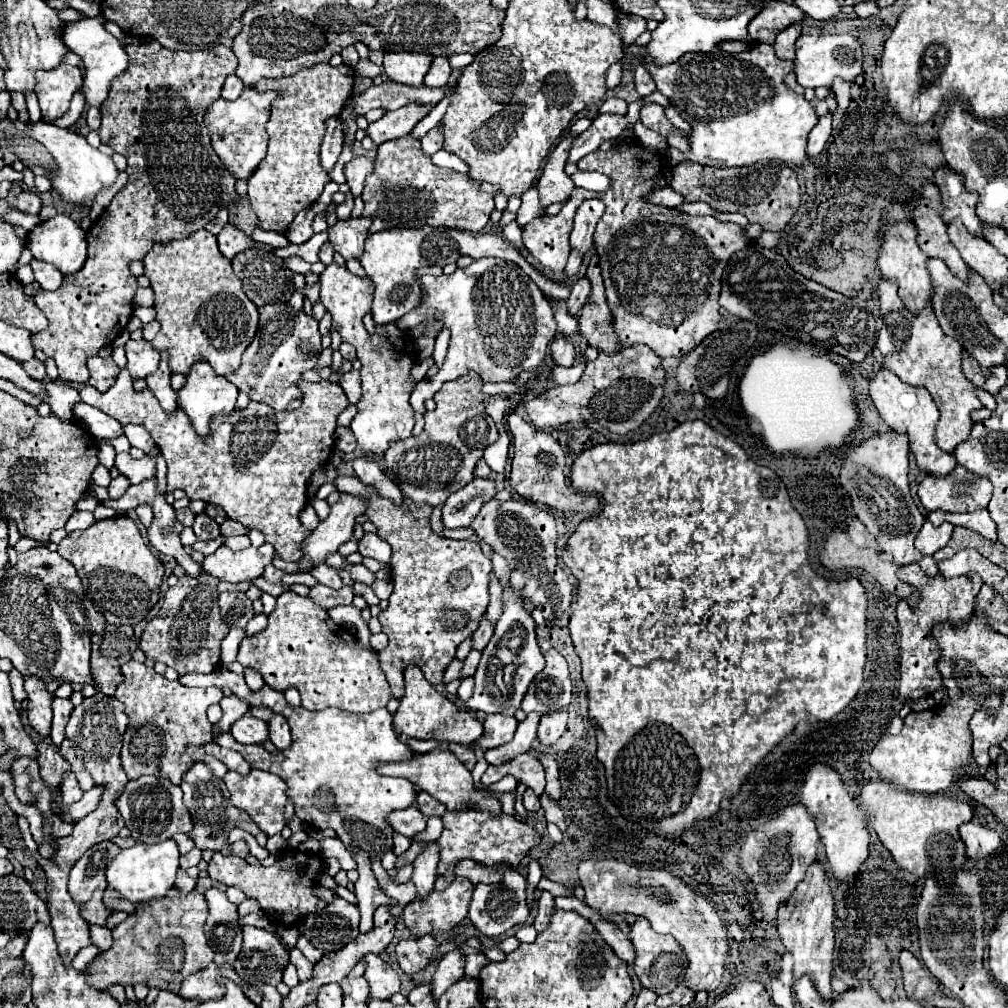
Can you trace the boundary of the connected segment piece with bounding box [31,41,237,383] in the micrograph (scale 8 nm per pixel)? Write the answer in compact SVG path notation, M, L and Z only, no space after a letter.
M141 41L141 43L133 43L133 45L125 45L127 49L127 55L131 57L131 65L127 67L127 73L123 73L123 77L117 77L115 79L115 85L111 85L109 89L109 97L103 101L101 105L101 127L99 127L99 137L101 137L101 143L103 145L109 145L113 147L113 151L121 153L127 157L127 175L129 175L129 181L127 185L111 199L111 203L106 208L101 217L91 225L91 229L87 231L87 247L89 247L89 253L87 253L87 261L85 265L77 271L77 273L71 273L71 275L65 275L63 277L63 283L59 289L55 291L39 291L35 295L35 305L45 313L45 317L49 319L49 327L41 333L35 333L31 337L31 343L35 349L43 351L47 357L51 357L55 363L57 363L57 369L59 369L59 377L61 381L65 383L87 383L89 379L89 373L87 373L87 357L89 355L97 355L97 351L101 347L107 347L107 345L113 345L113 341L125 331L127 323L129 323L129 317L133 315L133 293L137 289L137 279L131 275L129 271L129 263L131 261L137 261L137 259L145 259L145 255L153 249L155 243L161 243L161 245L167 245L169 241L173 239L185 239L189 237L191 233L199 231L199 229L205 229L205 225L219 213L219 209L225 209L235 197L237 197L237 191L235 191L235 183L237 183L237 177L223 165L223 161L217 157L213 145L211 145L211 137L209 137L209 129L205 127L203 123L203 115L207 111L207 107L221 97L221 91L223 91L223 81L227 75L231 75L235 69L237 69L237 57L235 53L231 51L231 47L225 47L225 45L215 45L215 47L209 47L209 49L203 49L203 51L171 51L171 49L165 49L161 47L157 41Z

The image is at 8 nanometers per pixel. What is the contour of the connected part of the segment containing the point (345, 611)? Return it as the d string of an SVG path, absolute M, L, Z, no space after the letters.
M337 606L331 608L328 611L328 615L337 623L338 625L352 624L356 627L357 632L360 632L360 638L357 638L360 645L363 647L373 650L369 643L370 631L366 622L361 617L361 612L354 606Z

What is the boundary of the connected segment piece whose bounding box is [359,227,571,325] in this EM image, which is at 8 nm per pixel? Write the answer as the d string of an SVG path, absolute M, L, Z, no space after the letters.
M423 227L423 229L389 229L389 231L379 231L367 237L365 241L365 253L359 259L365 273L369 275L369 279L375 283L375 299L373 299L373 307L371 307L371 315L375 319L377 325L387 325L387 323L395 323L403 313L411 311L419 301L421 301L421 287L415 279L415 273L421 265L439 265L445 267L449 263L455 263L457 257L473 257L473 259L481 259L481 257L497 257L497 259L505 259L505 261L513 261L519 267L525 269L525 273L539 285L539 289L553 301L565 301L571 293L571 289L567 285L561 283L553 283L547 277L543 277L537 269L533 269L515 247L511 247L501 235L495 233L479 233L479 235L471 235L467 231L459 231L459 229L431 229L431 227Z

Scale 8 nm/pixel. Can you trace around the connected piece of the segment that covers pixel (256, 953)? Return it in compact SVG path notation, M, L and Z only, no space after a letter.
M243 927L243 947L235 961L237 975L249 985L277 985L289 963L283 941L261 927Z

